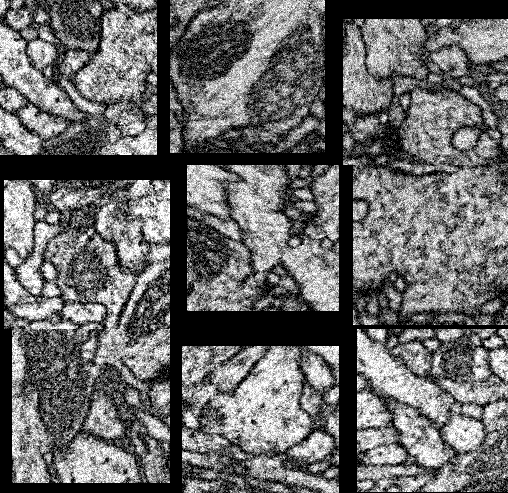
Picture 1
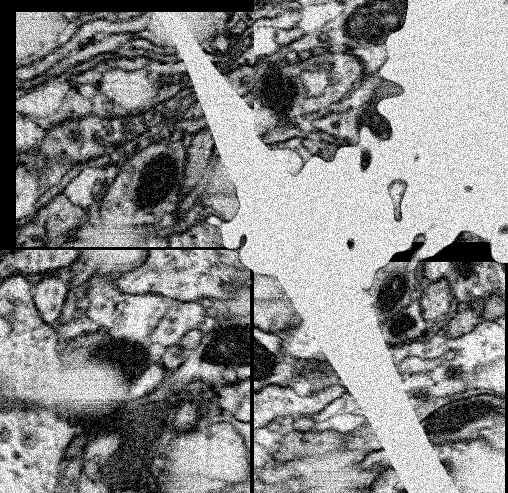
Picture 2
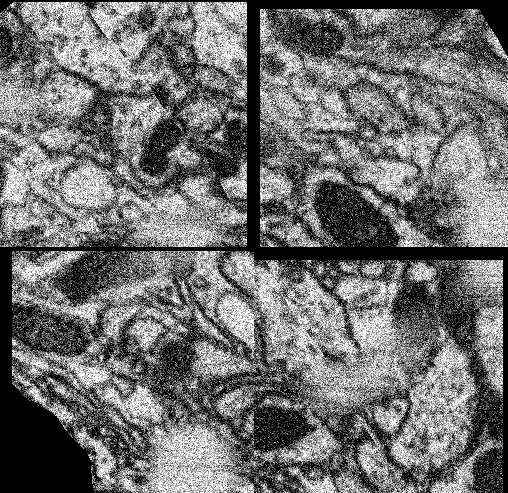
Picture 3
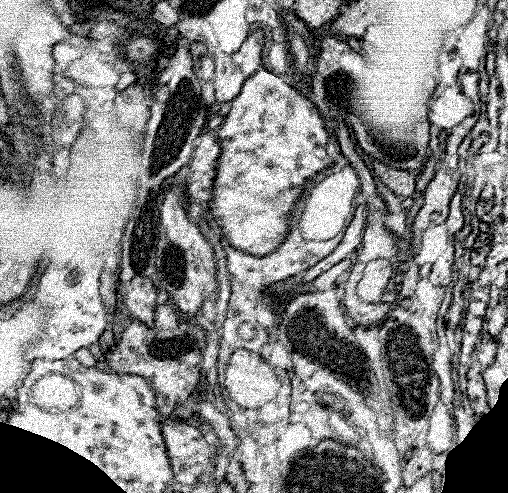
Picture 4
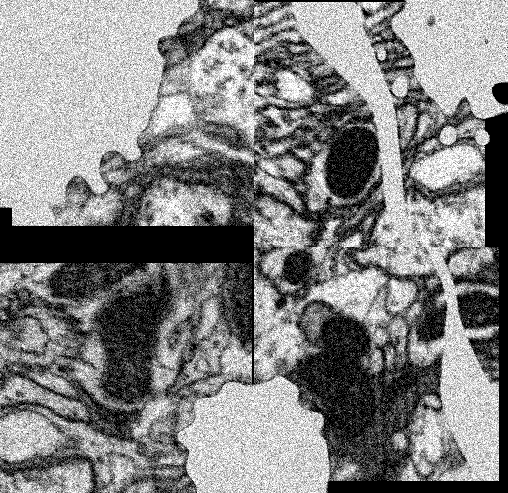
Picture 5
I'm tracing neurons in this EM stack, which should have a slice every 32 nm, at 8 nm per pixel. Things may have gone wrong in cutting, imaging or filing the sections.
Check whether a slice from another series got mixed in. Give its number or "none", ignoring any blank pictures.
1

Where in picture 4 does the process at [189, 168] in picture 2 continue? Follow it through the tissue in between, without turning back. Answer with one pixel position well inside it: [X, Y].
[402, 183]

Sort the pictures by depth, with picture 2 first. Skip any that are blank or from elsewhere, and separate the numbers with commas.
2, 3, 4, 5

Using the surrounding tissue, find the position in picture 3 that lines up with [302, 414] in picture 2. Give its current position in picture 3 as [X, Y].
[355, 140]

